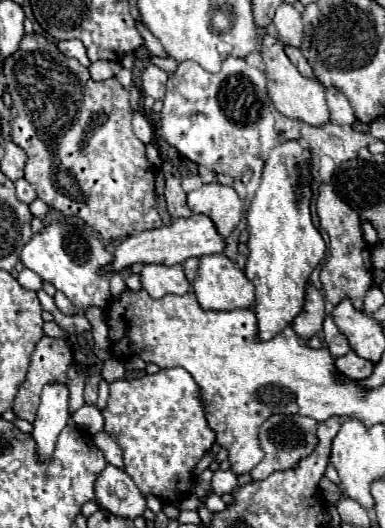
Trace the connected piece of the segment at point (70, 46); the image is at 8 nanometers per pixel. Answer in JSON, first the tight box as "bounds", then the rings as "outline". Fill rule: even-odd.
{"bounds":[58,39,90,65],"outline":[[[72,39],[72,41],[60,41],[58,43],[58,49],[66,55],[66,57],[74,57],[74,59],[78,59],[82,65],[90,65],[90,61],[88,61],[88,57],[86,57],[86,49],[84,49],[84,45],[78,41],[78,39]]]}

